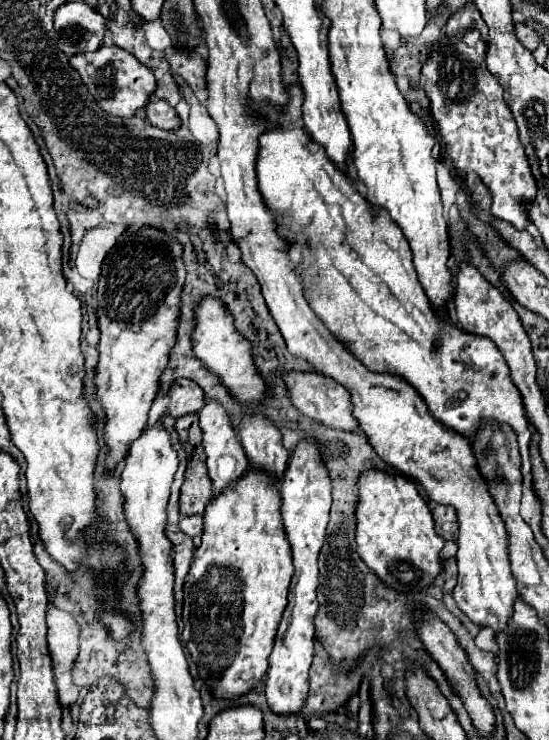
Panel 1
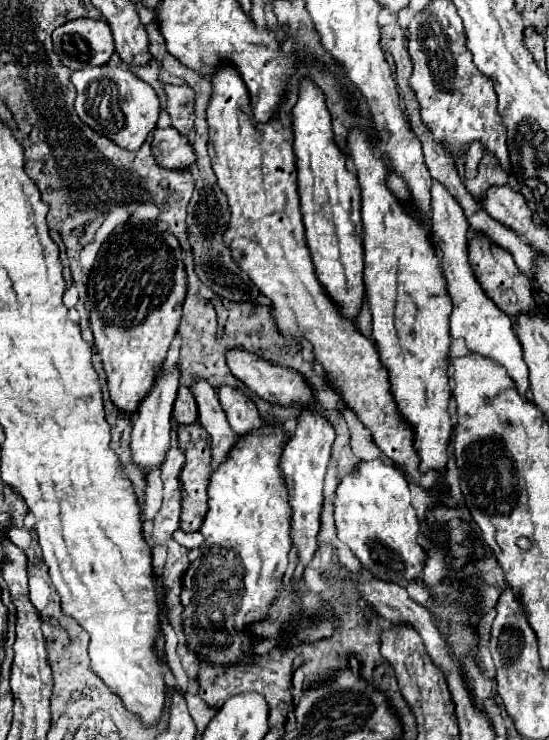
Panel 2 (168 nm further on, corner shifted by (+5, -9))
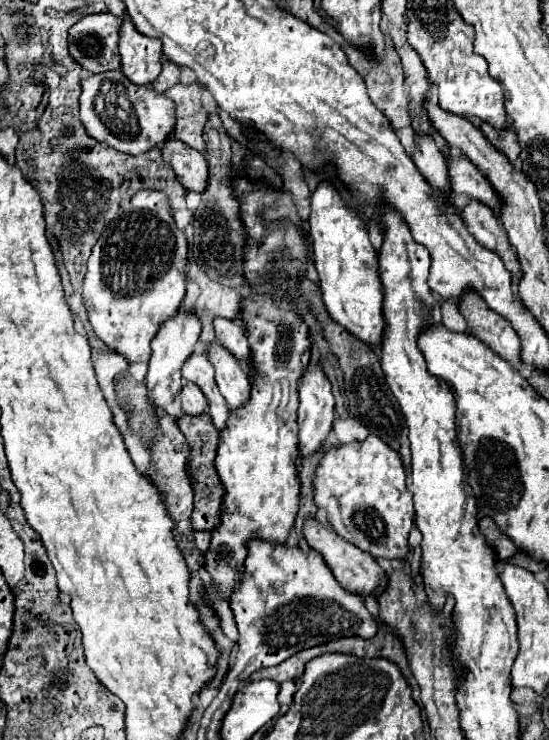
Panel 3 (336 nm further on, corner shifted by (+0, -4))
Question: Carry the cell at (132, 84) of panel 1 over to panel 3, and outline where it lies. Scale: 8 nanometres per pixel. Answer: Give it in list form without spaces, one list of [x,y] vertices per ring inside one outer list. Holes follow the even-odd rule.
[[[121,71],[97,73],[81,81],[81,123],[89,137],[107,143],[121,153],[141,155],[163,145],[175,127],[175,103],[159,99],[151,85],[133,85]]]

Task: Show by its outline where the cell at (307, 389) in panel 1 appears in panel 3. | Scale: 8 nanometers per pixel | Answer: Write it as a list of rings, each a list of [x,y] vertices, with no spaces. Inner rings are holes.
[[[215,317],[213,327],[215,327],[215,337],[223,347],[227,347],[239,361],[249,359],[249,345],[247,345],[247,337],[243,333],[239,317],[235,319]]]

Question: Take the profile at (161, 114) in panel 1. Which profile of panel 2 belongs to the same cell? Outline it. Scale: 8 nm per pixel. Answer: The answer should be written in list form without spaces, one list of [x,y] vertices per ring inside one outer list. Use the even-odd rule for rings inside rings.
[[[174,126],[154,130],[152,152],[164,168],[188,168],[196,162],[192,146]]]

